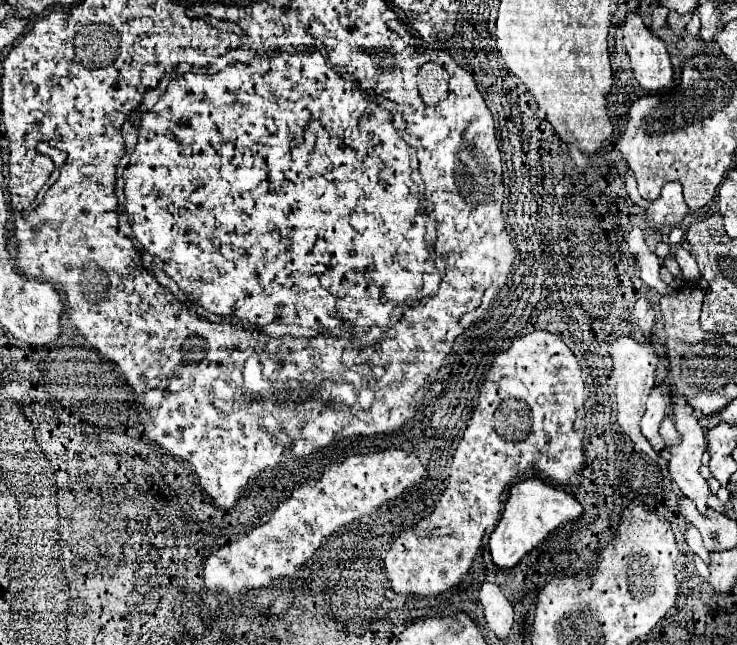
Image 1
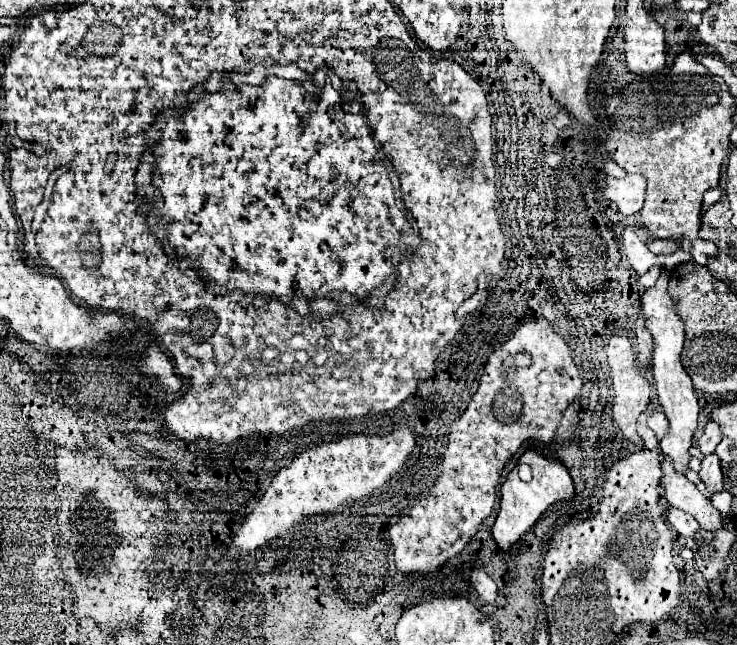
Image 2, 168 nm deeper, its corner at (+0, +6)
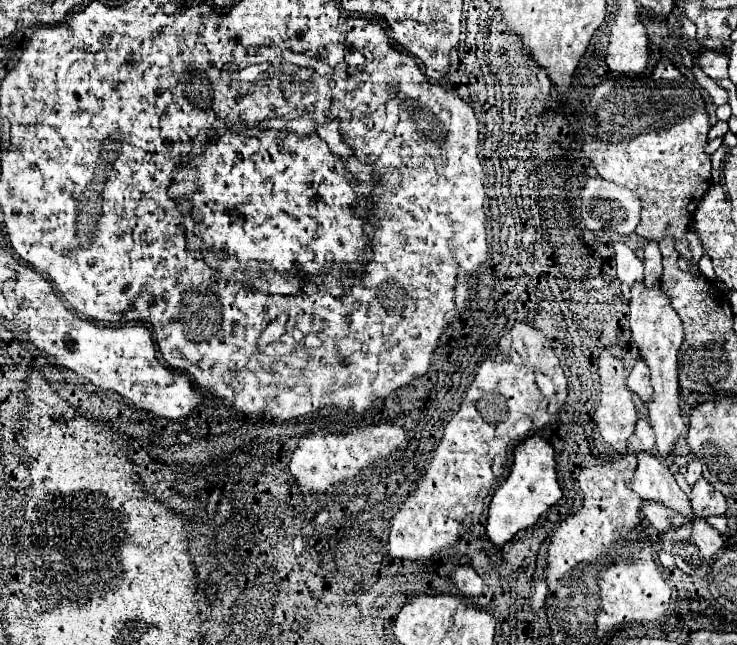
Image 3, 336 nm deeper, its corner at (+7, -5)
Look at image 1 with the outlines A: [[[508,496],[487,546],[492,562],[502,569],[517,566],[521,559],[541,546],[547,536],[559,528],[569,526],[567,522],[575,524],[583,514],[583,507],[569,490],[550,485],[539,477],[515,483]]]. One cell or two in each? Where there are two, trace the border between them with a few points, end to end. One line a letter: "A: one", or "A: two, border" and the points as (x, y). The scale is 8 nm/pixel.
A: one

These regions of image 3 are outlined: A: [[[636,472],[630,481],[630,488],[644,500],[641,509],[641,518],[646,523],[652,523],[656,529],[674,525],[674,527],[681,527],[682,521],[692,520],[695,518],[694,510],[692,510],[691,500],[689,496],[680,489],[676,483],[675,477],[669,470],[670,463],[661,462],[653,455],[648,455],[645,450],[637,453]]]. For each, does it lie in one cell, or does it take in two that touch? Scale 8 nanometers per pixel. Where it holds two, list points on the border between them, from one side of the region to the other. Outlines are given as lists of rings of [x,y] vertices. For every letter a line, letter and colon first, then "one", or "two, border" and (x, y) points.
A: two, border (644, 502), (655, 501), (682, 514), (687, 519)

